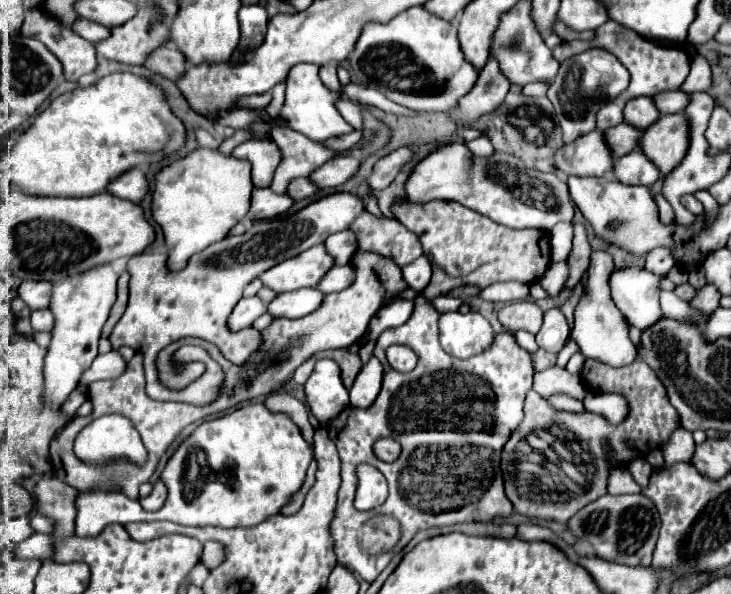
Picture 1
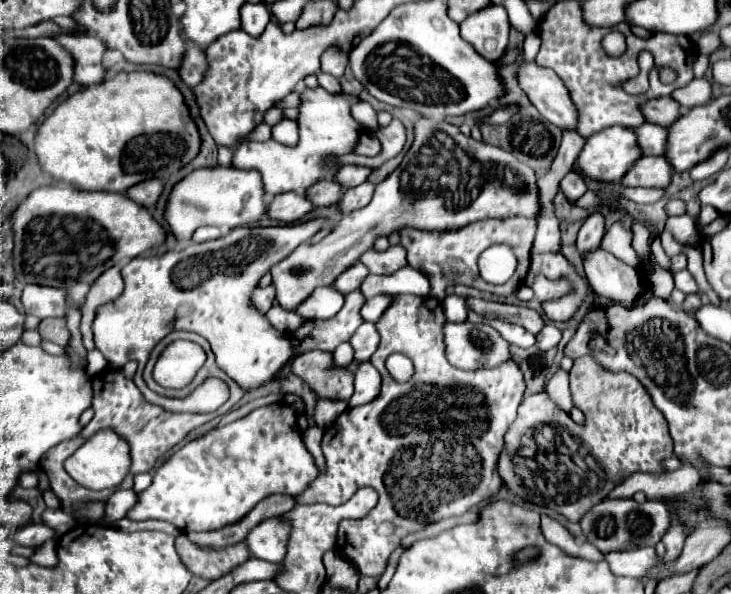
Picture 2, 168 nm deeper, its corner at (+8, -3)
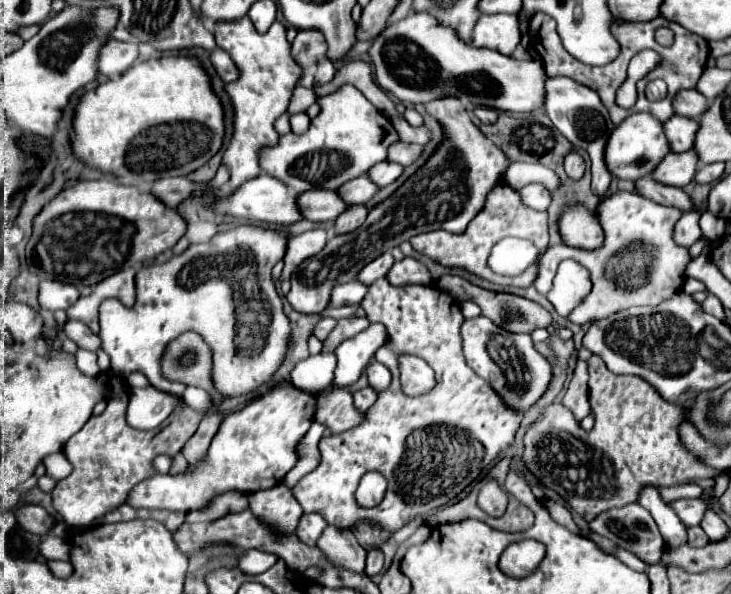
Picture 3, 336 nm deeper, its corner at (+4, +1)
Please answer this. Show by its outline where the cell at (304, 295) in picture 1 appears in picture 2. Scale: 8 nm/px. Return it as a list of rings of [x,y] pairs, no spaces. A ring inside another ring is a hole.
[[[332,286],[316,288],[314,294],[310,294],[298,308],[296,314],[306,320],[316,318],[332,318],[336,310],[340,310],[344,304],[344,294],[336,292]]]

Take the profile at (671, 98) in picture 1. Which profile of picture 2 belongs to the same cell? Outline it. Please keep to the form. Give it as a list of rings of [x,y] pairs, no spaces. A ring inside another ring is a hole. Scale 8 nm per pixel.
[[[706,78],[692,80],[688,86],[672,92],[672,98],[676,98],[676,102],[680,102],[682,110],[704,106],[710,102],[710,96],[712,96],[712,88]]]

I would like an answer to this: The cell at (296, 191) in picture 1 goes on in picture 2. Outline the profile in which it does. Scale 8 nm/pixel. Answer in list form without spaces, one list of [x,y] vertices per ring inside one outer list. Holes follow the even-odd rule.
[[[324,178],[324,180],[318,180],[316,184],[308,186],[304,190],[304,196],[314,206],[330,206],[330,204],[334,204],[334,202],[340,200],[340,192],[342,192],[342,188],[334,180]]]

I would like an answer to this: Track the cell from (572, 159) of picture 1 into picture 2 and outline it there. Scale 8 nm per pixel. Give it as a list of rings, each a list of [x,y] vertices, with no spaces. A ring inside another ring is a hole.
[[[612,126],[592,134],[576,158],[576,166],[590,178],[618,182],[624,172],[640,158],[636,136],[630,128]]]

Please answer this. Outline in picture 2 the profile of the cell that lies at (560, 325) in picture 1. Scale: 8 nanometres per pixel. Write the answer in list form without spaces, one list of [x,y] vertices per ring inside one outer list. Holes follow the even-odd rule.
[[[548,322],[548,324],[544,324],[544,328],[536,334],[536,346],[538,346],[540,350],[550,350],[550,348],[558,346],[560,338],[562,338],[560,328],[558,328],[556,324]]]

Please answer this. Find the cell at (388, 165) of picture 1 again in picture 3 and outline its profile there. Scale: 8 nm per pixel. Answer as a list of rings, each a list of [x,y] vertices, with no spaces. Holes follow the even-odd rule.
[[[360,204],[348,206],[348,210],[336,218],[336,234],[348,234],[356,230],[366,220],[366,214],[368,214],[366,206]]]

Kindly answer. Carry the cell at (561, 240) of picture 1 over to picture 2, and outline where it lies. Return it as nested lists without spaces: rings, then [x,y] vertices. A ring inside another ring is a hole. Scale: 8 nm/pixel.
[[[538,276],[532,284],[534,288],[534,294],[538,300],[548,300],[548,298],[559,298],[564,294],[567,294],[571,290],[571,284],[566,278],[561,278],[560,284],[556,284],[555,281],[548,280],[544,276]]]

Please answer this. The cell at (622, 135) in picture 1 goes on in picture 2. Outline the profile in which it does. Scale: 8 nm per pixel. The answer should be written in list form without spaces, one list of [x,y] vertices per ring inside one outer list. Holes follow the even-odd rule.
[[[644,124],[638,128],[632,128],[638,142],[640,142],[640,150],[644,156],[662,156],[664,154],[664,144],[666,144],[666,134],[668,128],[656,126],[656,124]]]

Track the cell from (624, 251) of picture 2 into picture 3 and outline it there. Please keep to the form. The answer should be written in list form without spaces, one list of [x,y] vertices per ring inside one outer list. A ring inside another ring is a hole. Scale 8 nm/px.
[[[620,190],[614,194],[606,194],[596,206],[596,212],[604,231],[604,244],[596,250],[582,250],[582,248],[558,244],[548,248],[540,256],[530,242],[520,242],[524,246],[520,262],[532,264],[538,260],[538,278],[534,280],[534,286],[540,294],[550,292],[552,280],[556,276],[556,268],[566,258],[576,260],[590,272],[592,290],[568,316],[570,322],[590,324],[632,306],[658,306],[660,302],[668,300],[672,294],[682,290],[686,280],[684,270],[692,260],[692,256],[688,248],[678,246],[674,242],[674,226],[680,220],[682,214],[680,210],[660,206],[636,192]],[[618,252],[620,258],[616,256]]]

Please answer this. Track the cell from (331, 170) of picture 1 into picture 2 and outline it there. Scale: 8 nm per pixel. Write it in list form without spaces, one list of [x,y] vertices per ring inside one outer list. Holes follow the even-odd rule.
[[[340,166],[338,172],[334,174],[334,182],[340,182],[340,186],[344,188],[352,188],[362,184],[370,172],[372,170],[366,166]]]

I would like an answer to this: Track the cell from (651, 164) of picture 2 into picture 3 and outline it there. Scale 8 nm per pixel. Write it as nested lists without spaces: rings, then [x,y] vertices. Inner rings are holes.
[[[694,150],[682,152],[682,154],[670,152],[656,166],[656,170],[652,172],[652,178],[656,178],[662,184],[668,184],[668,186],[684,188],[686,184],[690,184],[694,180],[696,168],[698,168],[698,156]]]

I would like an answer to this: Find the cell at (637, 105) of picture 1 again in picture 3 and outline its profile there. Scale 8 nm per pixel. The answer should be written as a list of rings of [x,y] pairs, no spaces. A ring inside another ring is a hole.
[[[680,90],[680,94],[676,94],[674,98],[676,114],[696,118],[696,120],[700,120],[704,110],[708,110],[708,104],[710,104],[708,98],[704,98],[698,90]]]

